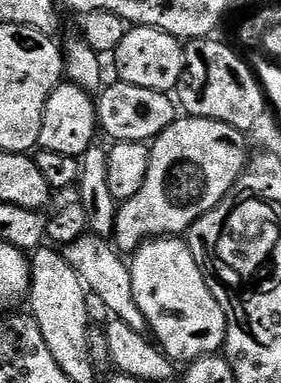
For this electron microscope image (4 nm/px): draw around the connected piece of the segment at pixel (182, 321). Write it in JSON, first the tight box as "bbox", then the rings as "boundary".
{"bbox":[128,236,227,364],"boundary":[[[178,236],[155,238],[139,246],[137,250],[133,251],[131,258],[134,259],[129,259],[128,265],[134,299],[142,313],[143,323],[154,329],[153,337],[156,339],[157,345],[171,359],[183,358],[183,363],[186,364],[193,362],[195,358],[205,358],[208,354],[219,353],[226,340],[227,316],[216,300],[216,296],[212,296],[202,275],[202,270],[192,256],[189,241]]]}

